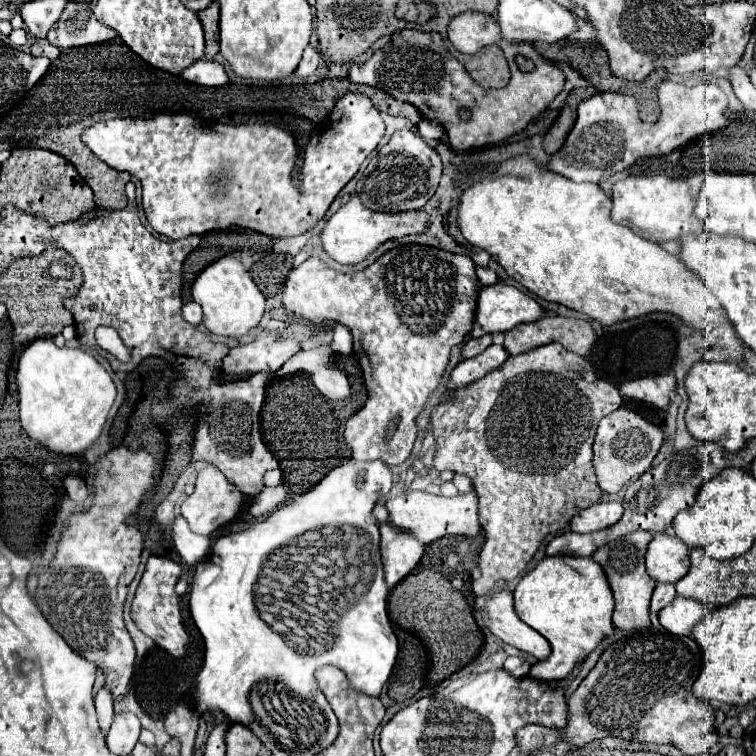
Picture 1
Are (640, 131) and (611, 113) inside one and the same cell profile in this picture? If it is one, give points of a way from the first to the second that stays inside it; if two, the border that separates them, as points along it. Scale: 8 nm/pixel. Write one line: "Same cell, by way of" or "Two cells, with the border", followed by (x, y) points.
Same cell, by way of (625, 121)

